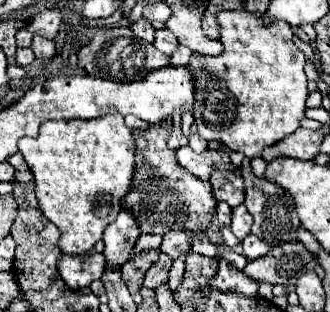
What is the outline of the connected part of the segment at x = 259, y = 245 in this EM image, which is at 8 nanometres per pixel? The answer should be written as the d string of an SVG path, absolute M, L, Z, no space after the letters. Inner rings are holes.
M252 233L242 241L242 247L244 247L244 255L246 255L248 261L252 261L252 259L256 259L260 255L266 255L270 251L270 245L264 239L260 239L260 237L252 235Z

